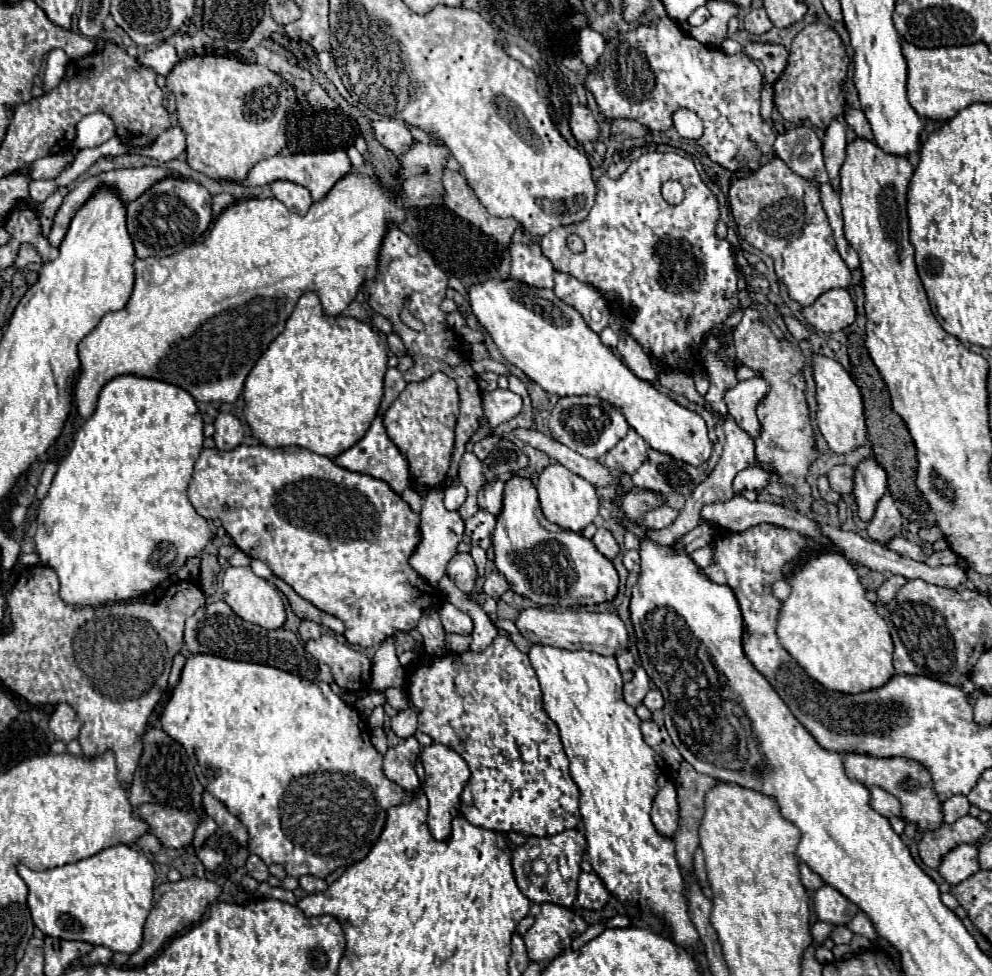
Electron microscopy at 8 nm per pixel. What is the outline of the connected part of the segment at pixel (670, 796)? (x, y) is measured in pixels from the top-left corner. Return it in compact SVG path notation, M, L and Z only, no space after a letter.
M667 780L665 786L657 792L657 796L653 800L653 812L651 812L651 820L663 836L671 838L677 832L677 828L679 828L677 810L679 810L677 790L675 790L673 780Z

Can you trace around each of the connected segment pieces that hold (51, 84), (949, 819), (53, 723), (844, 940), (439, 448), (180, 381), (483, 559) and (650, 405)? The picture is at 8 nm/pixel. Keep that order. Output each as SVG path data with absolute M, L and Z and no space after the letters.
M53 48L53 50L51 50L51 54L49 54L49 58L47 58L47 70L45 70L45 84L43 84L43 92L53 90L53 88L61 82L61 78L63 78L63 74L65 74L67 64L69 64L67 54L65 54L61 48Z
M951 796L941 804L943 810L943 820L945 824L953 824L955 820L959 820L961 816L965 816L969 812L969 800L965 796Z
M57 704L57 710L49 720L49 728L57 740L61 740L63 744L69 744L79 736L81 722L77 720L77 714L69 704Z
M835 926L834 930L830 935L830 939L835 944L835 931L839 931L837 935L838 944L849 944L854 936L854 933L849 930L846 926Z
M435 372L423 382L407 384L407 390L403 390L399 398L391 404L391 408L385 412L383 424L387 428L387 434L409 460L409 472L417 484L435 488L445 482L451 462L457 416L457 384L443 372Z
M421 144L409 148L399 160L403 178L401 194L389 196L365 174L343 176L333 190L319 202L313 202L305 216L287 210L279 200L241 200L219 214L205 240L187 246L183 252L165 258L135 260L135 290L123 310L109 312L79 342L81 376L75 384L77 412L87 420L95 412L101 388L115 376L135 374L161 380L189 392L197 402L235 402L243 390L247 374L259 356L283 332L297 300L305 292L315 292L327 316L341 314L359 292L365 278L377 276L379 248L387 222L403 222L409 206L439 204L443 196L441 174L449 150L439 144Z
M473 546L473 548L471 548L471 556L473 556L475 564L477 564L479 576L485 576L485 564L487 564L487 554L485 554L485 550L479 548L479 546Z
M489 280L485 284L477 284L469 290L469 302L471 302L473 314L477 316L479 324L491 334L491 338L495 340L497 348L501 350L503 358L511 366L525 372L545 392L557 394L557 396L597 396L597 398L609 402L611 406L617 406L621 410L621 414L625 416L625 420L629 422L629 426L635 428L637 434L653 450L669 454L675 460L683 460L691 466L699 466L709 460L713 444L707 436L705 420L697 412L687 410L685 406L677 404L673 398L659 392L659 388L653 386L651 382L637 378L621 362L621 358L617 354L613 354L613 350L609 346L605 346L601 342L599 334L587 326L583 316L577 314L577 310L573 310L573 306L569 306L561 300L557 304L557 296L553 294L553 290L525 286L523 282L517 282L517 280Z

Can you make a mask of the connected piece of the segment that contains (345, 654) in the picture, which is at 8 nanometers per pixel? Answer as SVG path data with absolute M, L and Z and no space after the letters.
M323 634L317 640L307 640L305 650L331 668L339 688L357 692L369 686L371 660L363 652L357 652L349 644L337 640L333 634Z

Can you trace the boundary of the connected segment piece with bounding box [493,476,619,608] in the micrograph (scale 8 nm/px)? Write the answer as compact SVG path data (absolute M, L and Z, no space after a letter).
M515 476L505 482L503 510L493 532L493 550L497 570L505 576L511 590L539 606L593 606L611 602L619 592L619 576L611 560L597 554L597 548L585 536L551 524L539 508L533 482L527 478Z

